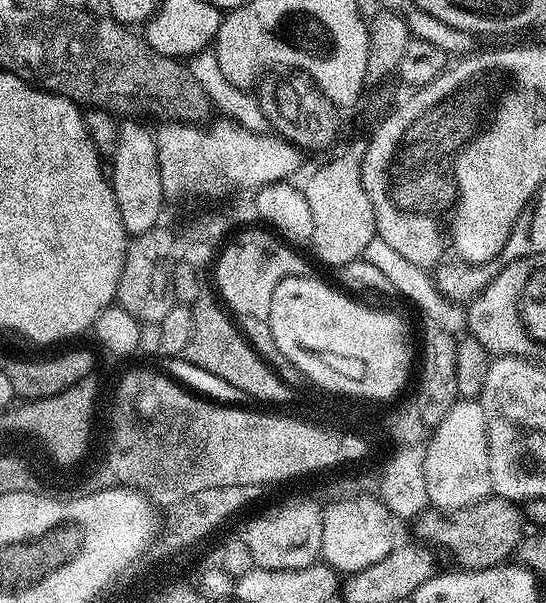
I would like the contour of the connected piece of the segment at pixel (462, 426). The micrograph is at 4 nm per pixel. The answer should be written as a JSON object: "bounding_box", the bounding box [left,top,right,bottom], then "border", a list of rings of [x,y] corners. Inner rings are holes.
{"bounding_box":[424,399,494,509],"border":[[[459,399],[454,402],[453,407],[446,412],[446,418],[438,425],[433,426],[430,439],[425,442],[427,457],[424,459],[424,478],[428,489],[429,504],[436,509],[463,509],[469,505],[475,505],[477,501],[482,501],[485,497],[491,496],[494,484],[492,483],[492,471],[488,467],[488,423],[484,419],[484,407],[478,399]]]}

